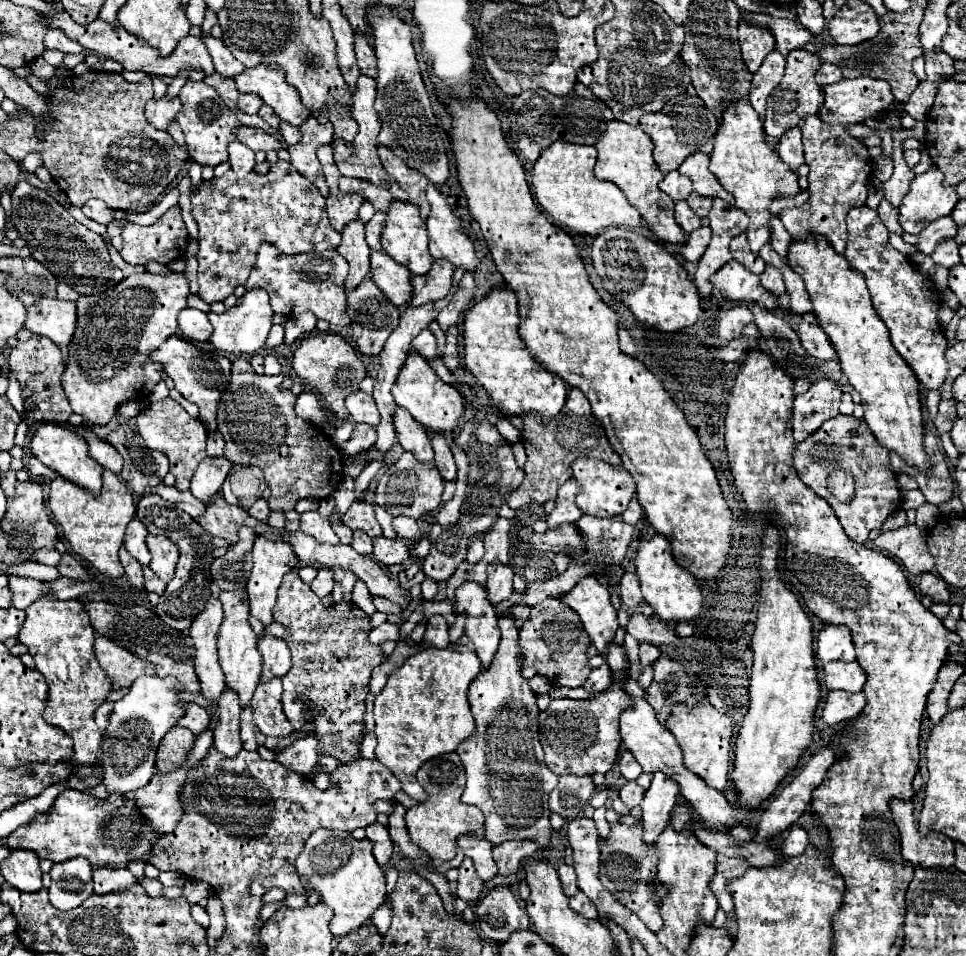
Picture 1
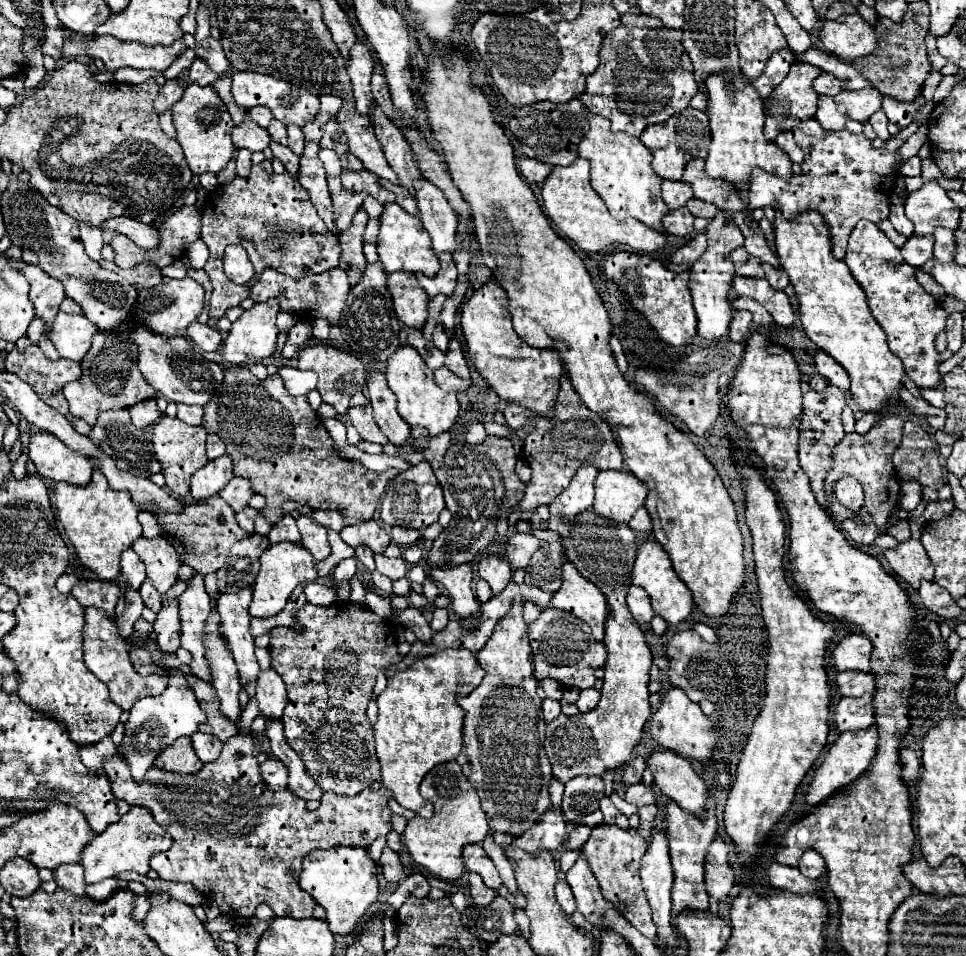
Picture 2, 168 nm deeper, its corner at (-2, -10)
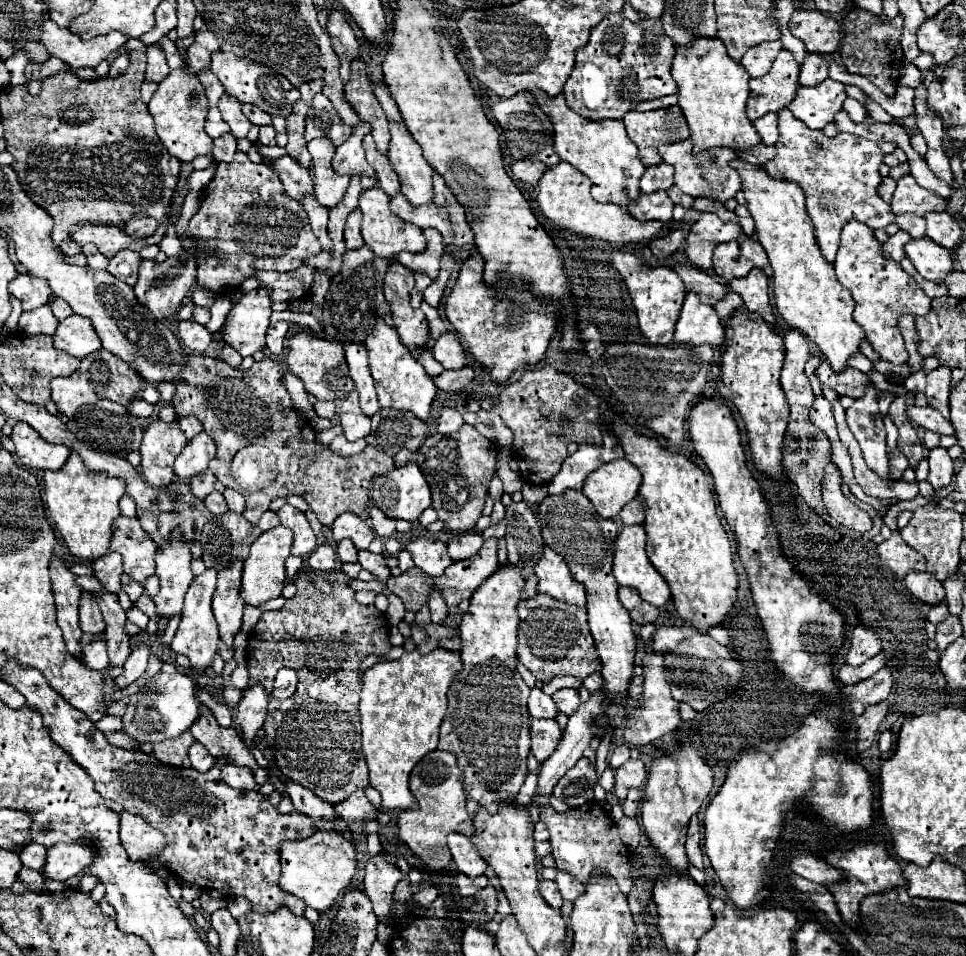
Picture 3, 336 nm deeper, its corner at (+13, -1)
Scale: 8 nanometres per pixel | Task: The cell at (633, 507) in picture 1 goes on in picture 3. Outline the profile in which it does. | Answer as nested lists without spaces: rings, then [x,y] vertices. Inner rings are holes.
[[[633,499],[633,501],[629,501],[629,503],[621,509],[619,519],[621,519],[625,525],[643,523],[643,513],[645,513],[645,509],[643,509],[641,501],[639,501],[639,499]]]

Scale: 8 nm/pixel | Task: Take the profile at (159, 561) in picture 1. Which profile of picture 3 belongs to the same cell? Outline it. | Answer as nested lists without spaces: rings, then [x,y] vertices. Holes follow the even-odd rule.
[[[117,517],[113,523],[111,551],[123,555],[123,571],[131,575],[137,583],[145,583],[147,577],[155,573],[155,553],[157,545],[145,533],[137,519]]]

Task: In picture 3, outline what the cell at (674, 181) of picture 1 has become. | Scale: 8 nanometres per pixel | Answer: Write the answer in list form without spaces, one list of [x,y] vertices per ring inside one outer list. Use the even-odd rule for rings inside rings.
[[[655,165],[649,167],[643,177],[641,177],[641,191],[643,193],[653,193],[653,191],[667,191],[673,187],[673,167],[671,165]]]

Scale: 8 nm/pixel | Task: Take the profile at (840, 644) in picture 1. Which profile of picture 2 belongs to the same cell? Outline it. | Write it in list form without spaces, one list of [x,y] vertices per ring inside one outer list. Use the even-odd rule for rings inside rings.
[[[852,634],[832,650],[832,662],[836,670],[860,670],[870,672],[872,642],[862,634]]]

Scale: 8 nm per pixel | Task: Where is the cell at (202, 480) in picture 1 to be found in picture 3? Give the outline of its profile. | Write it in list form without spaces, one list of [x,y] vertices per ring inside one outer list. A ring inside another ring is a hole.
[[[203,431],[193,441],[187,443],[187,447],[177,455],[175,459],[175,475],[181,481],[191,481],[195,475],[203,473],[209,465],[209,461],[215,457],[215,441]]]

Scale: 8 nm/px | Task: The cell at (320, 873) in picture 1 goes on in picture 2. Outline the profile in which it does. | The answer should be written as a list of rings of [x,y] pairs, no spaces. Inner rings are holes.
[[[334,846],[330,850],[312,850],[302,862],[300,888],[308,892],[324,910],[326,922],[334,934],[348,936],[368,906],[378,900],[378,864],[362,846]]]

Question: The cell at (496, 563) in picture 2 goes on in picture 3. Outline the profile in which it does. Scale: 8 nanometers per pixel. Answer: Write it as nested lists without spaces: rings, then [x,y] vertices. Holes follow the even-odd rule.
[[[463,533],[455,535],[447,543],[447,551],[455,561],[463,561],[475,557],[483,545],[483,537],[479,533]]]

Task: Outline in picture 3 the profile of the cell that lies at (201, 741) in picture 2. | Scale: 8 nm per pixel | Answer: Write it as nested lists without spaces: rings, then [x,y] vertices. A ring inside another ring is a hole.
[[[193,741],[191,749],[189,749],[189,759],[191,759],[193,769],[197,769],[197,771],[207,771],[207,769],[211,769],[211,765],[213,765],[213,761],[215,761],[215,757],[213,757],[199,741]]]

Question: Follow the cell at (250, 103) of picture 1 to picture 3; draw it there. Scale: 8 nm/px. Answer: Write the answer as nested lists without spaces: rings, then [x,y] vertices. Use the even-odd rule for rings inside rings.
[[[243,103],[243,113],[253,125],[269,125],[271,123],[271,115],[261,111],[259,107],[255,107],[251,103]]]

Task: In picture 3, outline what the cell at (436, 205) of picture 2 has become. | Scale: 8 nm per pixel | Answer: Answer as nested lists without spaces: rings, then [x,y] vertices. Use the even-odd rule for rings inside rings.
[[[397,123],[391,125],[391,145],[389,161],[399,175],[401,193],[407,197],[411,207],[421,207],[423,203],[433,203],[433,167],[425,161],[417,141]]]

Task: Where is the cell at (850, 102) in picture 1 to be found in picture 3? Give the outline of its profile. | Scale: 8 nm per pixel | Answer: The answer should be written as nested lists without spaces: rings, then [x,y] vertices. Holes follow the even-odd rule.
[[[825,79],[821,85],[817,87],[801,87],[797,89],[797,97],[789,103],[789,111],[801,119],[807,127],[811,129],[823,129],[829,121],[833,121],[833,115],[837,115],[843,109],[843,101],[847,99],[845,93],[845,85],[833,79]]]

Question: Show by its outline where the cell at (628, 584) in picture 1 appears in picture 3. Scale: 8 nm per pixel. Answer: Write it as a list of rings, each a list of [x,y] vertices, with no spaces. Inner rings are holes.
[[[619,587],[619,601],[621,601],[623,607],[629,611],[631,619],[633,619],[635,623],[639,623],[639,625],[651,623],[651,621],[655,621],[657,615],[659,615],[659,609],[657,609],[657,607],[653,607],[653,609],[649,607],[651,613],[645,611],[647,605],[645,605],[645,601],[639,597],[637,589],[631,589],[631,587]]]

